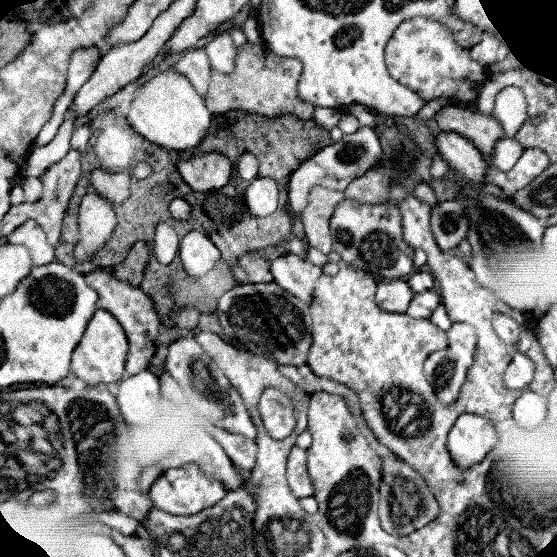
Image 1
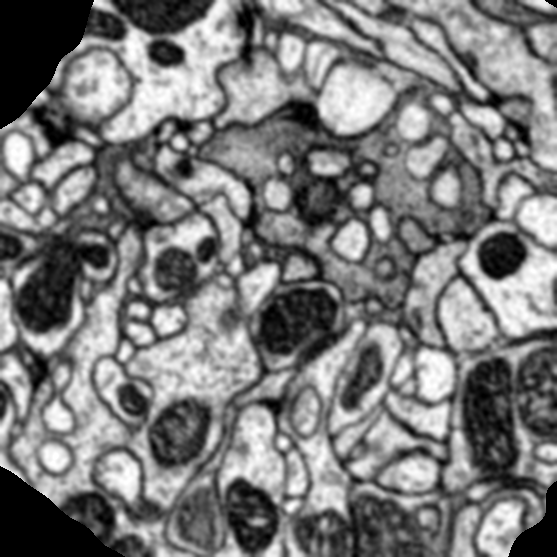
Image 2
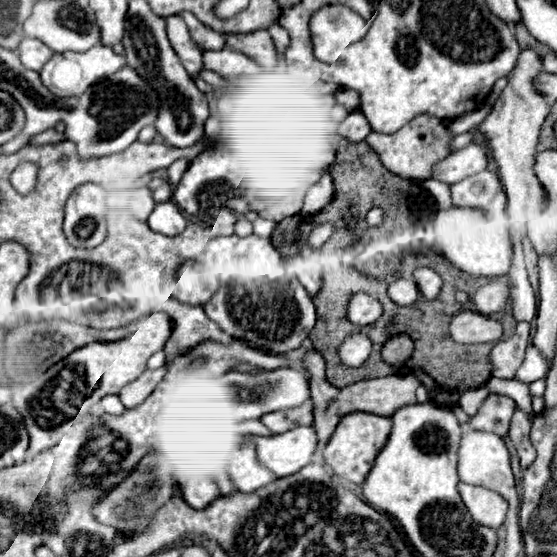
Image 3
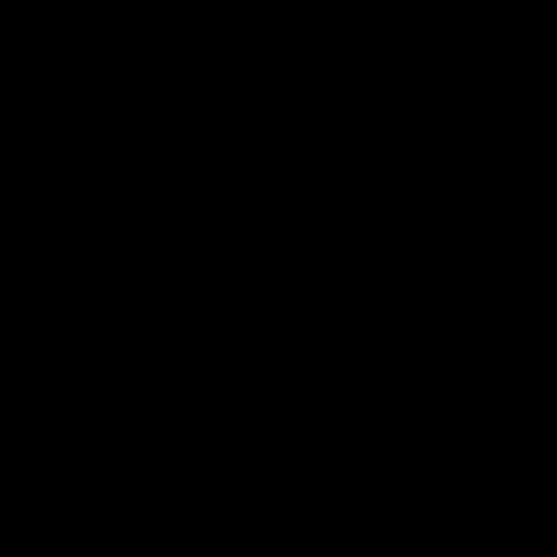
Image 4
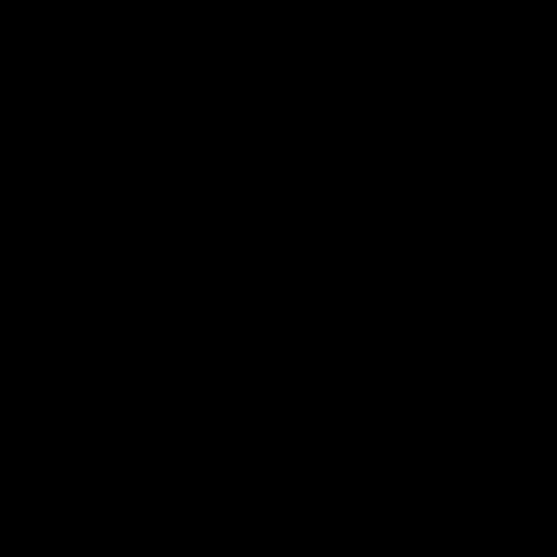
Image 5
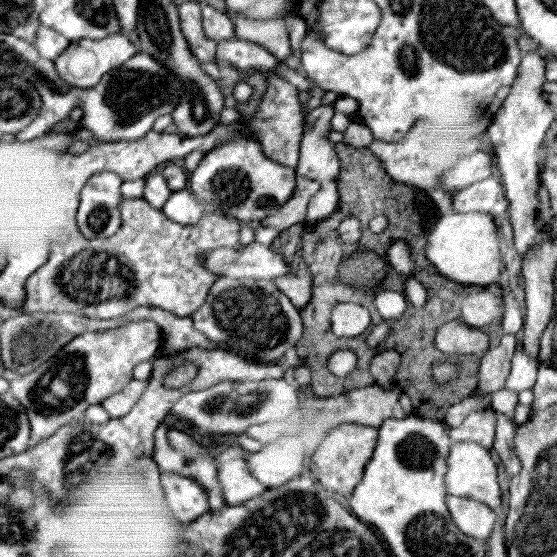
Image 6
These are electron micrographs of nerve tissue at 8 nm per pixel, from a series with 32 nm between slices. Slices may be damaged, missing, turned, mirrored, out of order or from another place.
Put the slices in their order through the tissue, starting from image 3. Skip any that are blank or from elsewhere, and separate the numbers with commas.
3, 6, 2, 1

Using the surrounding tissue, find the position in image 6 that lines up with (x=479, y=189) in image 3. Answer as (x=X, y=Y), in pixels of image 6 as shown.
(x=480, y=197)

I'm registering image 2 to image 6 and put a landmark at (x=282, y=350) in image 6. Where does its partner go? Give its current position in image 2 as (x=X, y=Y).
(x=341, y=314)

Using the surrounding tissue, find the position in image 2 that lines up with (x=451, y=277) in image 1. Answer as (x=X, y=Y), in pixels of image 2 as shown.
(x=108, y=309)

